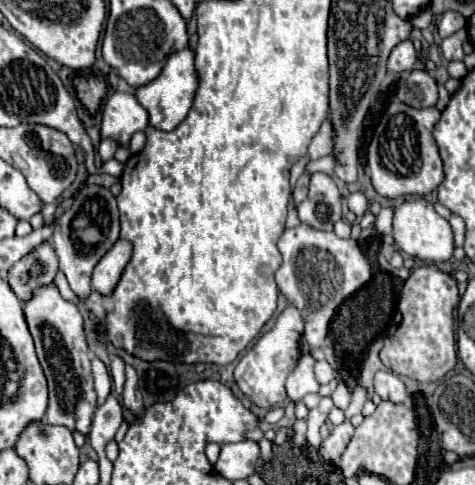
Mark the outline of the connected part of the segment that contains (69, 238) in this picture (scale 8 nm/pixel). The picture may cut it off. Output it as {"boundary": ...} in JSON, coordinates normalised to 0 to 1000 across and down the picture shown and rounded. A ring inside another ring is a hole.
{"boundary":[[[204,379],[175,384],[162,396],[149,429],[124,445],[112,478],[124,553],[137,561],[145,590],[162,610],[171,614],[187,610],[192,561],[200,544],[213,536],[213,528],[246,499],[246,491],[251,491],[251,433],[246,433],[242,404],[234,400],[229,388]]]}

